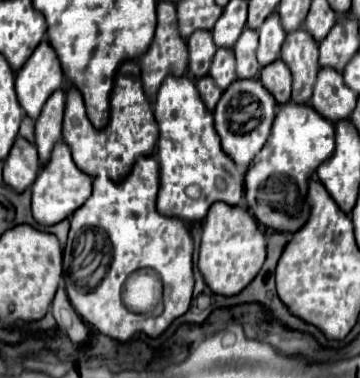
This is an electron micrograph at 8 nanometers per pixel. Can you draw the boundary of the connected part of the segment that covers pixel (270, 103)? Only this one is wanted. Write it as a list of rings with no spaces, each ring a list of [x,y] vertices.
[[[237,79],[223,93],[215,107],[215,131],[221,139],[221,149],[235,161],[237,167],[249,167],[253,157],[265,145],[275,119],[275,109],[275,99],[257,79]]]

